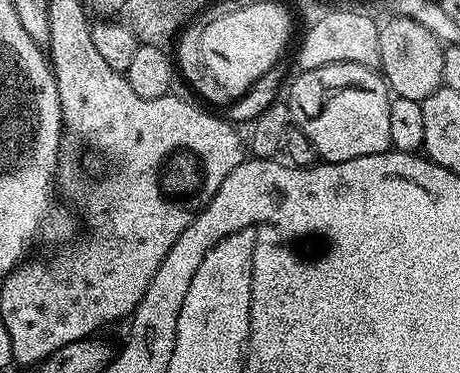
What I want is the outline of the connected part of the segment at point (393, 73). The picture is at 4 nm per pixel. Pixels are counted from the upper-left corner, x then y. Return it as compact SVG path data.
M390 16L387 19L387 22L383 21L378 28L378 65L380 73L385 78L386 85L393 97L416 100L422 103L428 96L432 96L432 92L436 92L444 84L442 81L442 73L444 72L443 43L438 42L436 36L432 36L432 32L428 32L428 28L421 27L414 20L397 16Z

